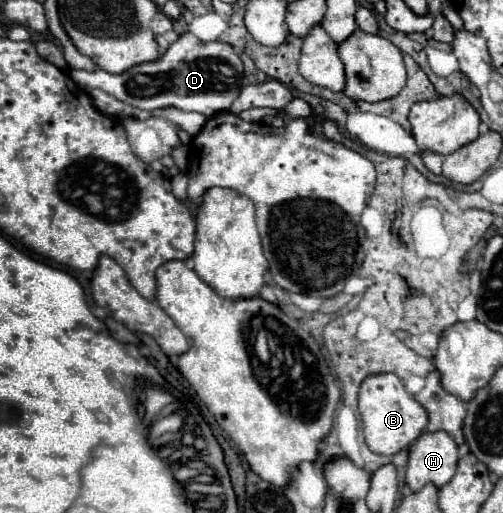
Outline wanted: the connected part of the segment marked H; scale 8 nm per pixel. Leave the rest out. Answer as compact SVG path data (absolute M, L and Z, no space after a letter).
M424 431L410 445L406 483L412 491L422 489L426 483L442 487L454 477L458 463L458 445L448 433Z

